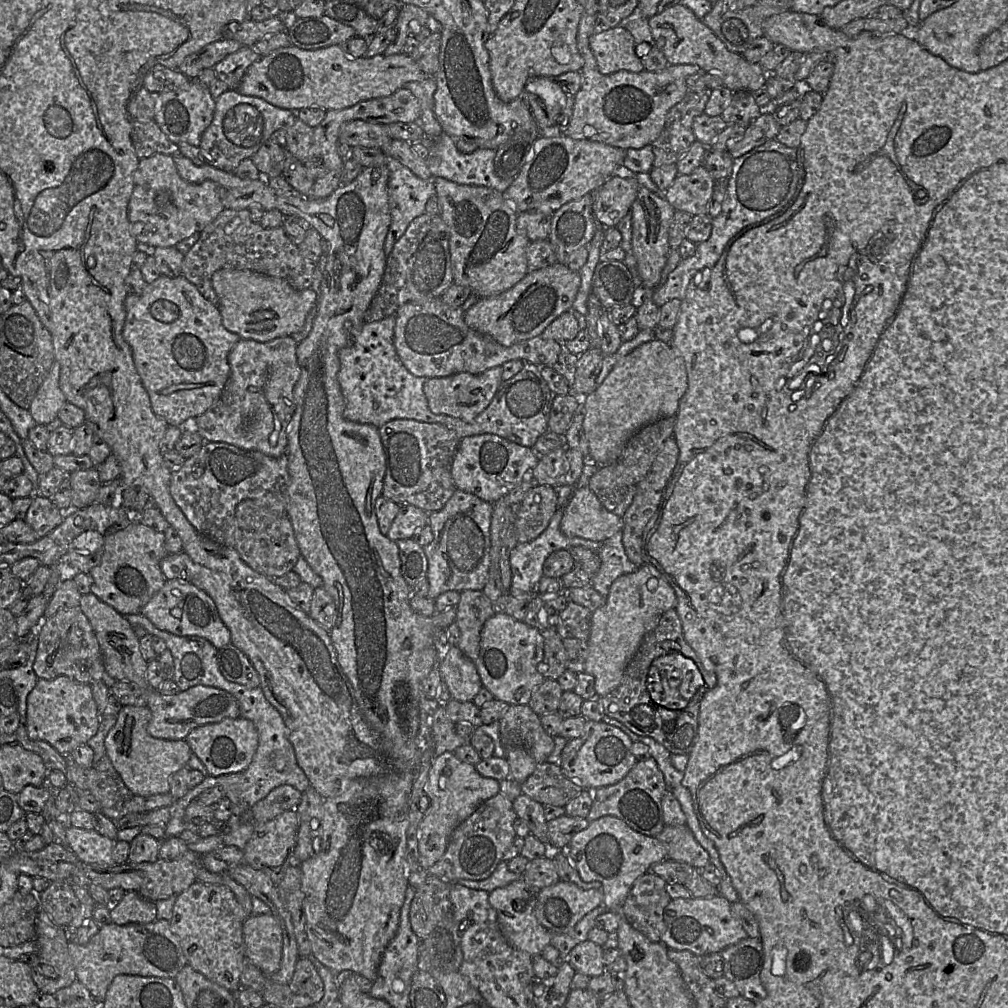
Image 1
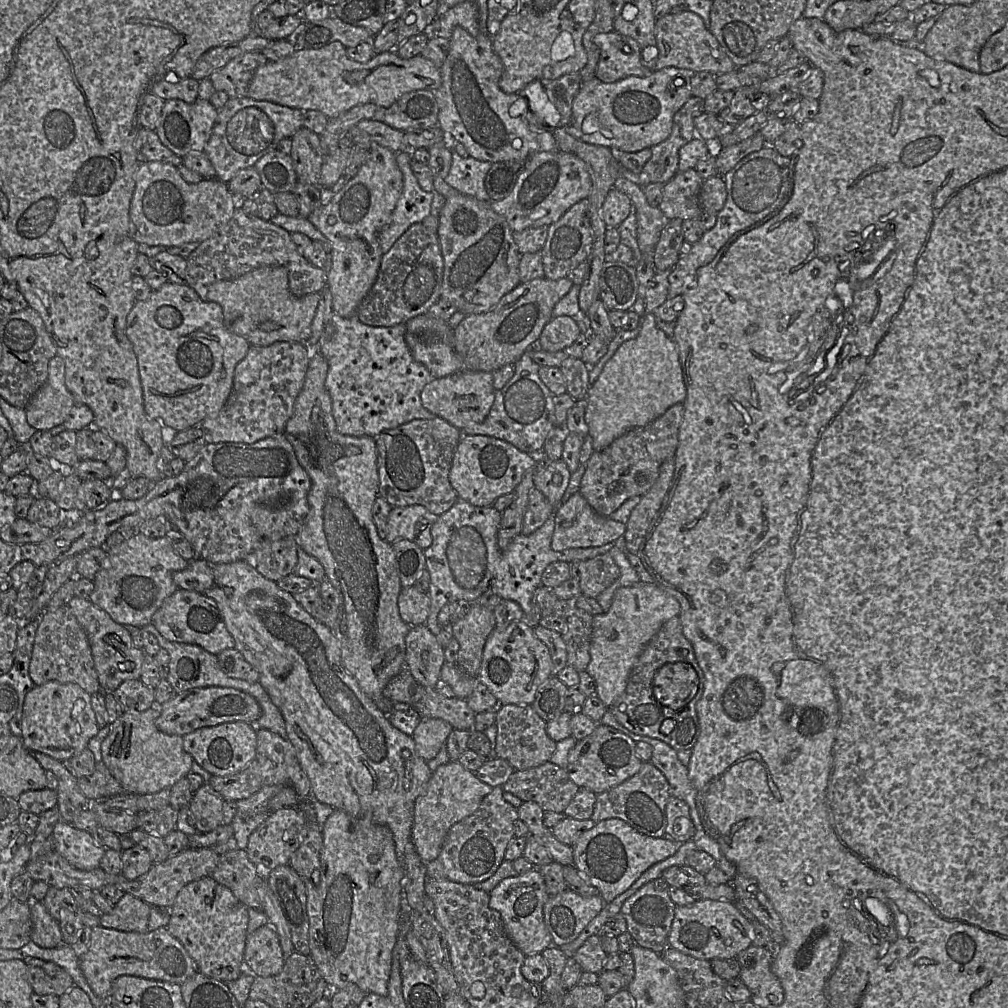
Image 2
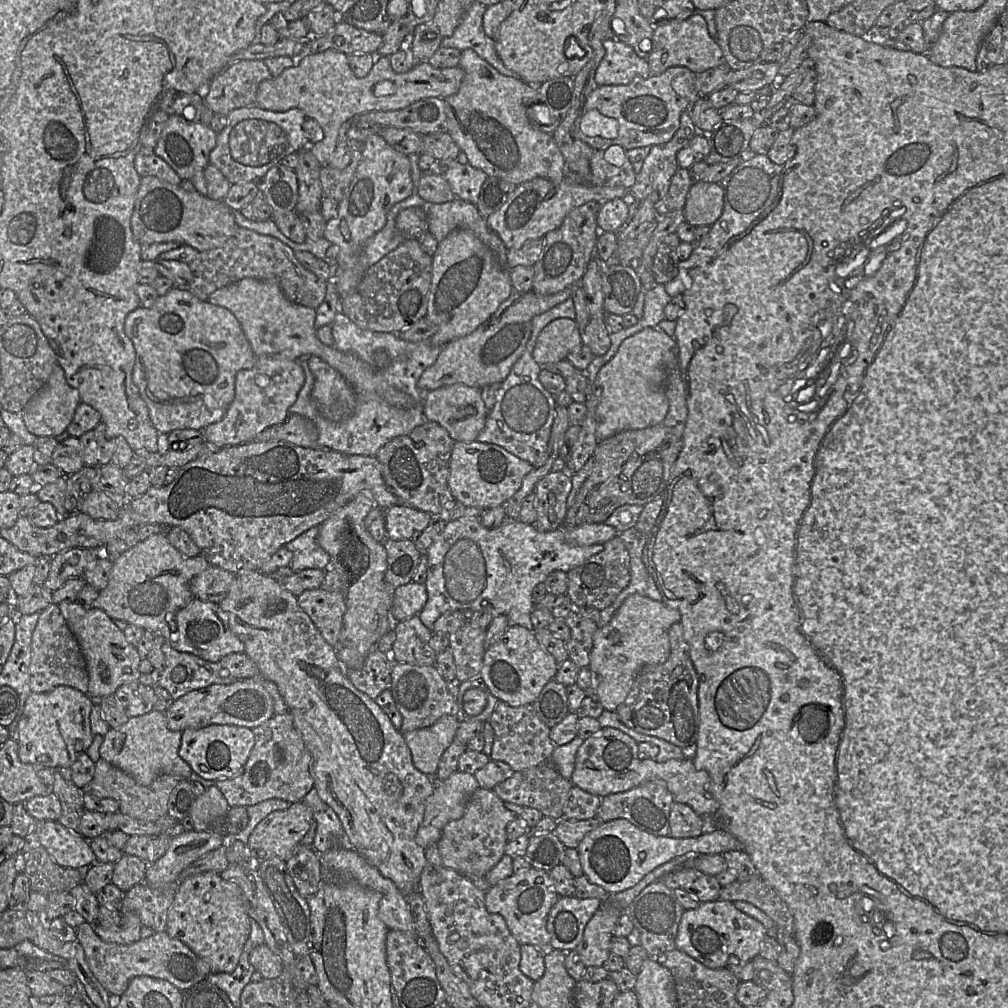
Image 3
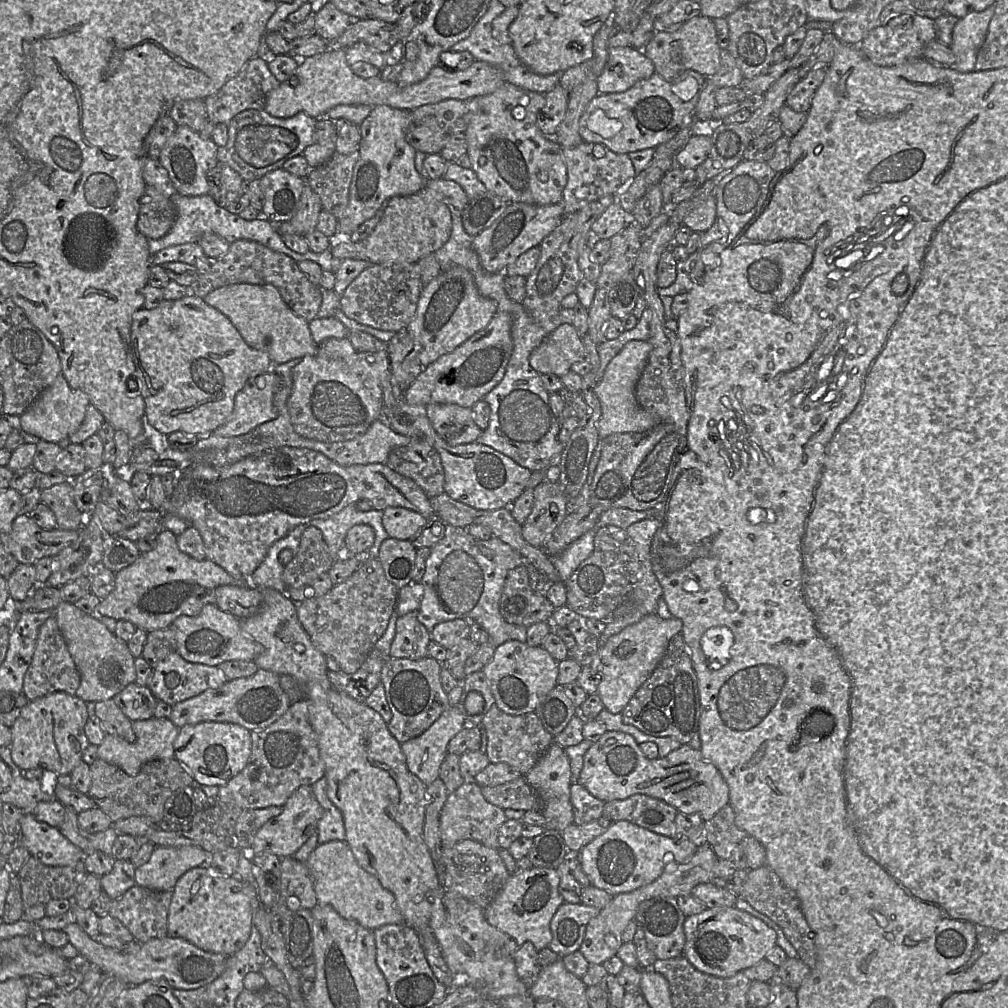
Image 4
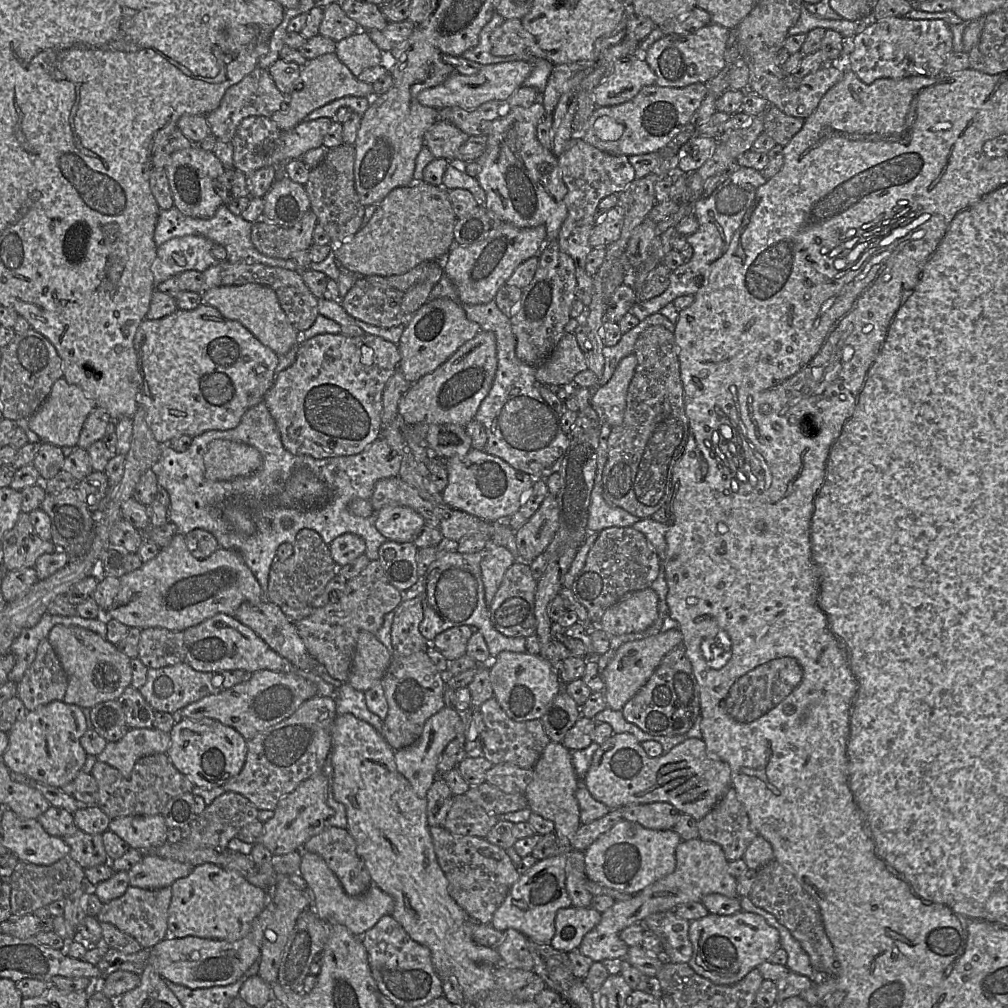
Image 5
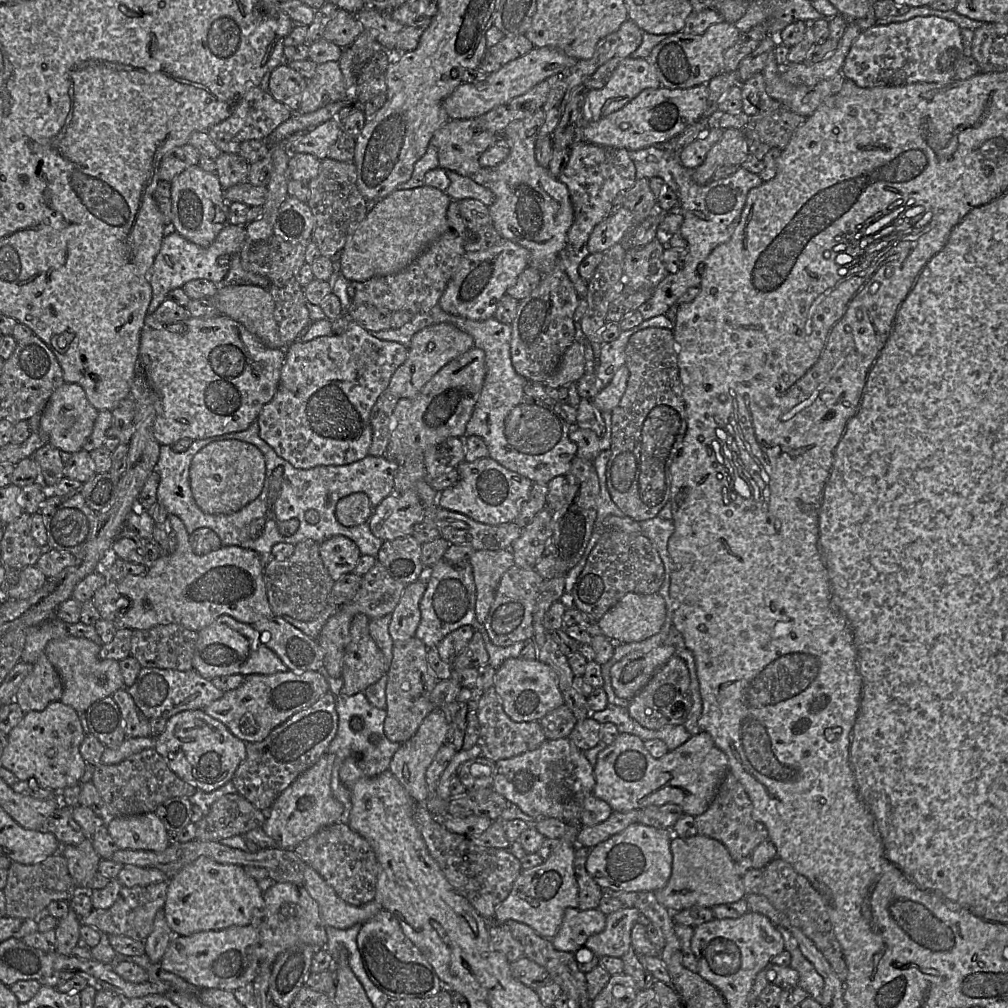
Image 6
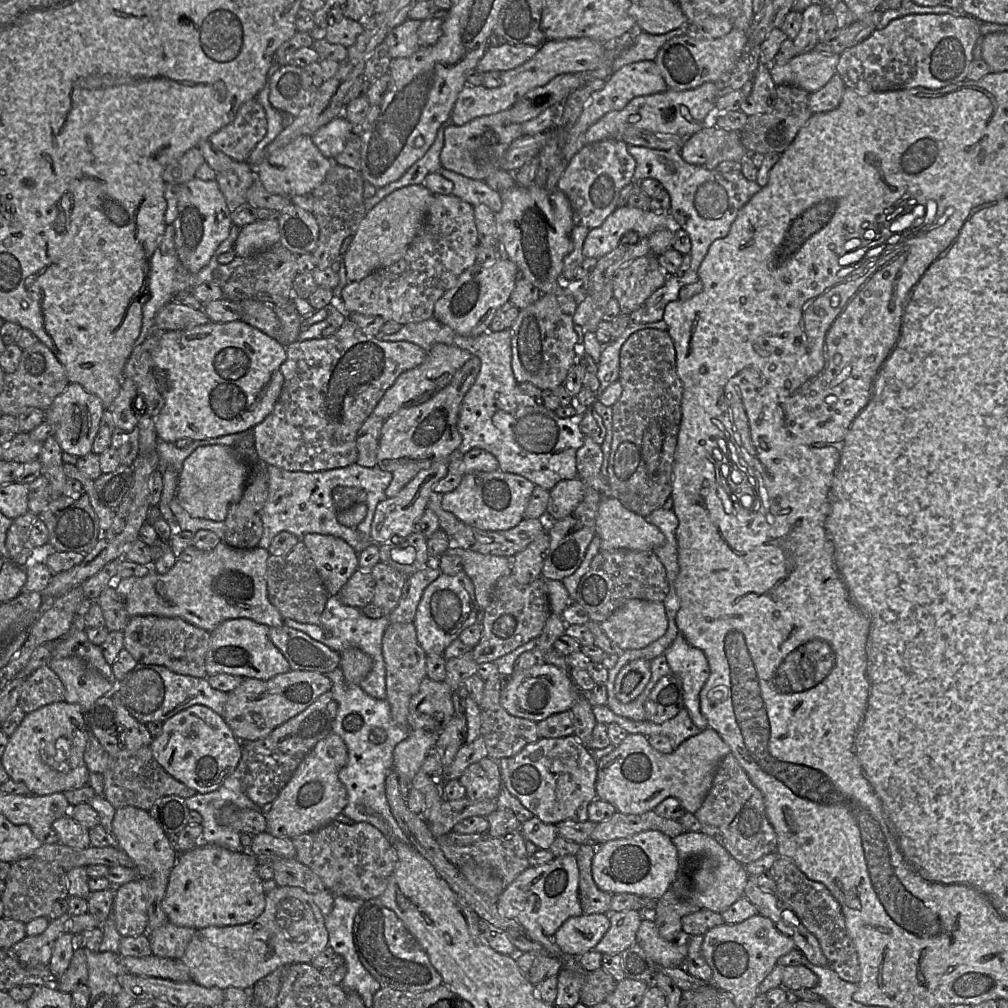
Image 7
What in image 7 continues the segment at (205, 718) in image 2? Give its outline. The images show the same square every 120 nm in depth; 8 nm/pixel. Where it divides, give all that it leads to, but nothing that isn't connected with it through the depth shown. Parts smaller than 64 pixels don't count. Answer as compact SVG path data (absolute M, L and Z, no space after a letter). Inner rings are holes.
M290 670L269 680L243 678L241 684L228 693L223 719L240 741L259 740L304 711L331 688L332 681L327 675L311 671Z

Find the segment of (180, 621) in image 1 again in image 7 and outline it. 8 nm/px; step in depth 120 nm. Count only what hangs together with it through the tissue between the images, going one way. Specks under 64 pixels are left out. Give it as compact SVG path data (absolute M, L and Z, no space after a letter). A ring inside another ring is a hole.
M248 618L228 619L210 632L205 668L208 675L227 673L247 678L269 680L289 672L290 664L269 637L270 627Z

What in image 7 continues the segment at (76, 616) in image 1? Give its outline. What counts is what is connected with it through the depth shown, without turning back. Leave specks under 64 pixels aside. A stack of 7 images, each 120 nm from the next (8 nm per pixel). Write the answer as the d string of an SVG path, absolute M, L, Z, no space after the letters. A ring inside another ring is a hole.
M46 665L24 679L18 706L27 714L43 706L62 701L65 701L63 683Z

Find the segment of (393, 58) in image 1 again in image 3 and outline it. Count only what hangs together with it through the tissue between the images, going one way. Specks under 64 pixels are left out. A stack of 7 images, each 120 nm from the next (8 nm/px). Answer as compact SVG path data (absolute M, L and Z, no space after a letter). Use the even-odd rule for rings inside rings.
M328 49L320 53L305 53L294 66L286 68L279 76L262 81L257 90L256 105L274 112L299 108L306 117L315 119L324 131L324 138L309 144L309 148L323 166L332 158L339 129L345 122L365 112L403 109L426 97L444 99L458 91L463 78L464 71L459 66L435 68L427 61L414 65L405 73L396 73L389 56L375 58L368 75L358 78L350 68L348 55Z

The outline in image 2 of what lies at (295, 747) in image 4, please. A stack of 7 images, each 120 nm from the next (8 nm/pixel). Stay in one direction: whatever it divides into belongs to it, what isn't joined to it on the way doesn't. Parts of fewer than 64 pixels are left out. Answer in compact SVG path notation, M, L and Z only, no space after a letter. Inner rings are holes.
M267 729L256 732L257 747L254 759L239 773L226 776L212 776L209 783L225 801L246 799L265 786L281 785L292 787L299 798L305 799L311 794L310 781L300 766L296 751L287 739Z

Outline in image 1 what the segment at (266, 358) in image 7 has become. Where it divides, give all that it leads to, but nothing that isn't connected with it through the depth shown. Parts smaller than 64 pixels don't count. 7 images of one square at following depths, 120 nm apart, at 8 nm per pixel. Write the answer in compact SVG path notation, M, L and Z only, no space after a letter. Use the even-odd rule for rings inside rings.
M160 275L154 282L149 284L146 283L146 286L141 293L128 294L124 301L124 307L126 318L123 328L123 338L131 348L134 364L142 384L149 395L151 408L154 414L159 418L164 419L169 426L182 428L188 418L196 418L197 416L202 415L211 409L220 398L230 374L230 365L228 361L229 352L241 338L238 334L228 331L223 326L218 306L204 298L197 287L189 282L183 275L174 278Z

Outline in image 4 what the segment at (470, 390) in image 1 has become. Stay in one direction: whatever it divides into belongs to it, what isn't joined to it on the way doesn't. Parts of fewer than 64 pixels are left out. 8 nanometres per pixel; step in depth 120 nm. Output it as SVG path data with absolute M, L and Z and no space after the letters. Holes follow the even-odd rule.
M440 403L426 408L433 429L451 446L476 442L483 432L474 422L472 408Z

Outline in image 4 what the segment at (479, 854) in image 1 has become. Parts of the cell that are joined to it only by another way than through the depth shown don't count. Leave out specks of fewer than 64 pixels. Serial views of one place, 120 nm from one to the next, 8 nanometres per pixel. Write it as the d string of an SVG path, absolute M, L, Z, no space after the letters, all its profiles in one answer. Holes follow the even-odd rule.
M466 781L457 790L449 793L440 814L440 837L443 847L450 848L462 840L474 840L486 847L500 849L498 830L508 818L504 809L489 803L481 793L481 786Z

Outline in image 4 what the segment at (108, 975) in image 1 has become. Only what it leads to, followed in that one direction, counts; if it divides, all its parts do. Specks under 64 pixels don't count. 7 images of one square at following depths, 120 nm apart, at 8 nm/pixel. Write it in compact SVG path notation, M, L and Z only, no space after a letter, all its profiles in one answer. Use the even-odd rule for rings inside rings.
M68 924L63 931L68 936L69 943L72 944L92 965L100 968L105 975L116 976L125 982L128 986L137 986L149 980L165 979L172 988L182 990L192 990L205 986L218 978L226 967L229 956L223 954L204 951L184 938L171 938L168 935L163 938L152 938L149 941L140 944L135 952L121 953L113 948L105 947L95 942L87 933L85 933L78 924Z

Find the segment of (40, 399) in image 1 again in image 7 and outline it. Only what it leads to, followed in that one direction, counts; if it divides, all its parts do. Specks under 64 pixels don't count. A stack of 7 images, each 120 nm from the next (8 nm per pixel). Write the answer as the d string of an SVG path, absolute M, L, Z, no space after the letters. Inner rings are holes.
M69 383L45 411L45 420L55 429L54 438L62 451L79 458L92 451L92 444L99 430L103 412L104 407L98 397L87 392L78 383Z

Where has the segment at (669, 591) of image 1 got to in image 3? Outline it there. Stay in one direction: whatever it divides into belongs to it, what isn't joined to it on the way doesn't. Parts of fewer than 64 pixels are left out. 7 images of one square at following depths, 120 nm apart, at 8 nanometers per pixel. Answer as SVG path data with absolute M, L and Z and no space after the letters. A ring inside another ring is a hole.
M632 594L624 600L607 625L597 628L588 668L594 677L594 693L605 710L615 712L624 702L644 666L662 664L668 659L669 629L680 620L680 612L667 607L662 601Z

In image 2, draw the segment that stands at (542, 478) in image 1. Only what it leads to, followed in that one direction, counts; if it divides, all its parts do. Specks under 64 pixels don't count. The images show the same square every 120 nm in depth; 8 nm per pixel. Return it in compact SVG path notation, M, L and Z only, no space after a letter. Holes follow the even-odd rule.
M540 452L534 459L537 461L534 486L544 494L551 505L559 506L572 473L562 458L549 461L543 456L543 452Z

